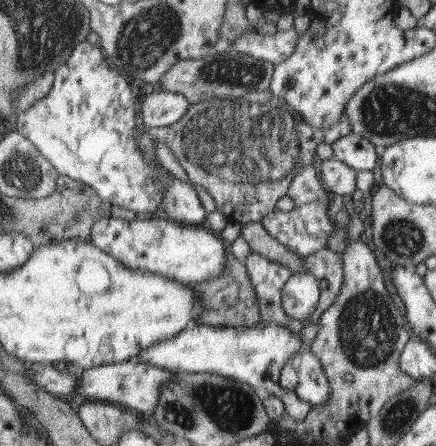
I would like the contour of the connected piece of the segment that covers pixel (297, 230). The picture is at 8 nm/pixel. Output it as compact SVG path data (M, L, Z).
M312 201L303 205L295 206L287 213L276 207L261 219L265 231L275 239L280 246L287 246L291 251L308 256L316 251L327 248L327 238L335 231L333 220L329 217L329 207L335 206L335 201L330 203Z

